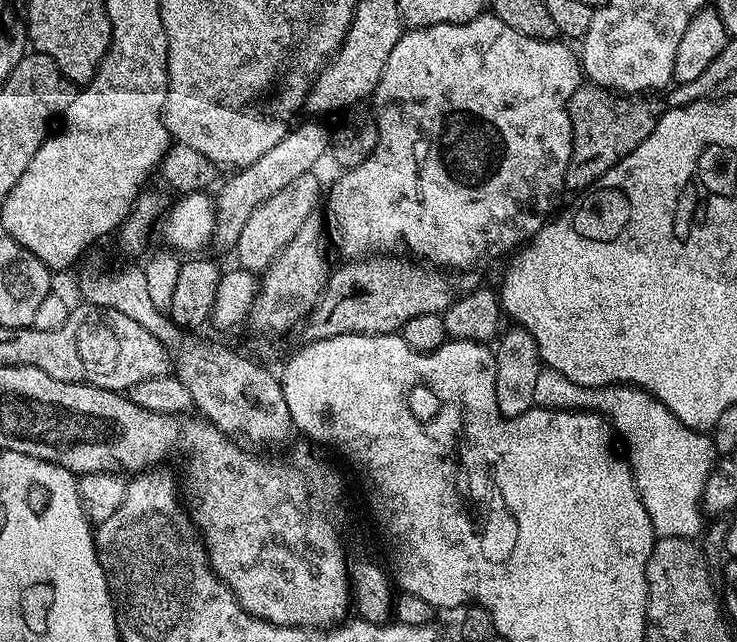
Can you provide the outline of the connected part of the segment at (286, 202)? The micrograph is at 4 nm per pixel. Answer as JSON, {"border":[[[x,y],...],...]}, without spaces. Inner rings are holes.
{"border":[[[312,172],[302,174],[302,178],[294,178],[294,182],[290,182],[290,186],[284,187],[283,190],[278,190],[274,198],[266,198],[266,202],[262,202],[258,210],[254,210],[250,218],[246,218],[246,226],[242,226],[242,234],[238,234],[234,249],[235,263],[248,272],[263,273],[292,241],[294,234],[302,230],[306,218],[317,211],[316,203],[319,200],[321,203],[322,188],[320,192],[320,180]]]}

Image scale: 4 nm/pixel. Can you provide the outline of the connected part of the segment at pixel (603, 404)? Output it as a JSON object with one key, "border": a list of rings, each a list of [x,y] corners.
{"border":[[[544,368],[538,374],[538,383],[534,385],[536,404],[542,408],[567,408],[569,410],[591,410],[603,414],[612,425],[615,435],[624,439],[628,447],[626,459],[632,465],[632,477],[636,483],[638,494],[642,498],[642,506],[646,506],[646,514],[650,514],[650,522],[654,526],[657,537],[677,536],[683,540],[692,540],[701,535],[706,524],[706,516],[702,511],[702,494],[708,481],[708,475],[718,460],[716,447],[712,444],[711,435],[695,432],[690,426],[678,422],[662,402],[658,402],[643,388],[631,384],[611,384],[605,388],[587,388],[570,382],[553,368]]]}

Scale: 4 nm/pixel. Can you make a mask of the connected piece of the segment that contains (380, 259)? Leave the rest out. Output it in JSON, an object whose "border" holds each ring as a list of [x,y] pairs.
{"border":[[[374,254],[369,258],[361,258],[351,262],[344,262],[340,269],[333,271],[328,278],[328,285],[320,300],[308,313],[303,321],[305,337],[308,340],[334,338],[338,334],[362,334],[363,336],[377,336],[378,334],[396,334],[400,327],[410,318],[418,318],[418,314],[443,313],[458,298],[456,284],[451,275],[440,270],[433,270],[428,266],[408,260],[395,260],[392,254]]]}

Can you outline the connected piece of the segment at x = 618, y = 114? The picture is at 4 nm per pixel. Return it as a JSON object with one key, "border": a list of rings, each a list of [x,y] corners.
{"border":[[[581,83],[578,90],[568,99],[568,117],[572,123],[572,153],[570,162],[566,162],[566,174],[564,175],[564,188],[580,188],[576,190],[587,190],[595,184],[602,174],[606,174],[616,164],[629,156],[654,130],[657,117],[643,104],[643,99],[632,94],[617,94],[607,88],[600,88],[594,83]]]}

